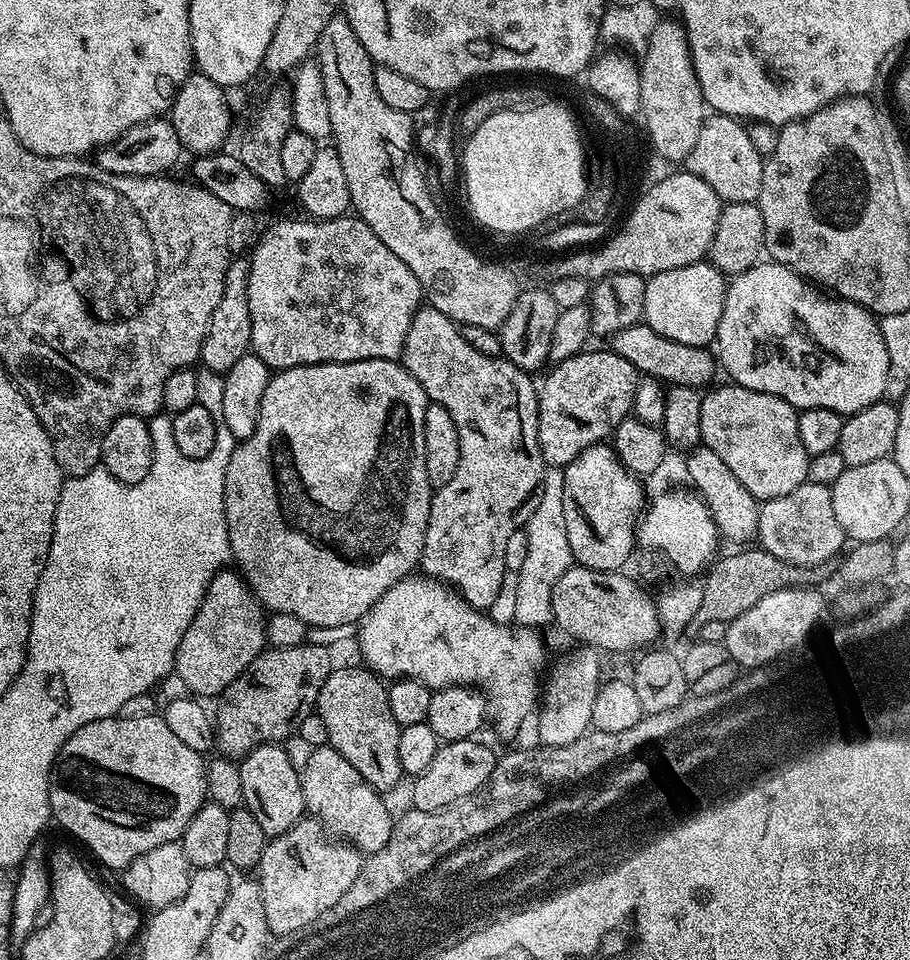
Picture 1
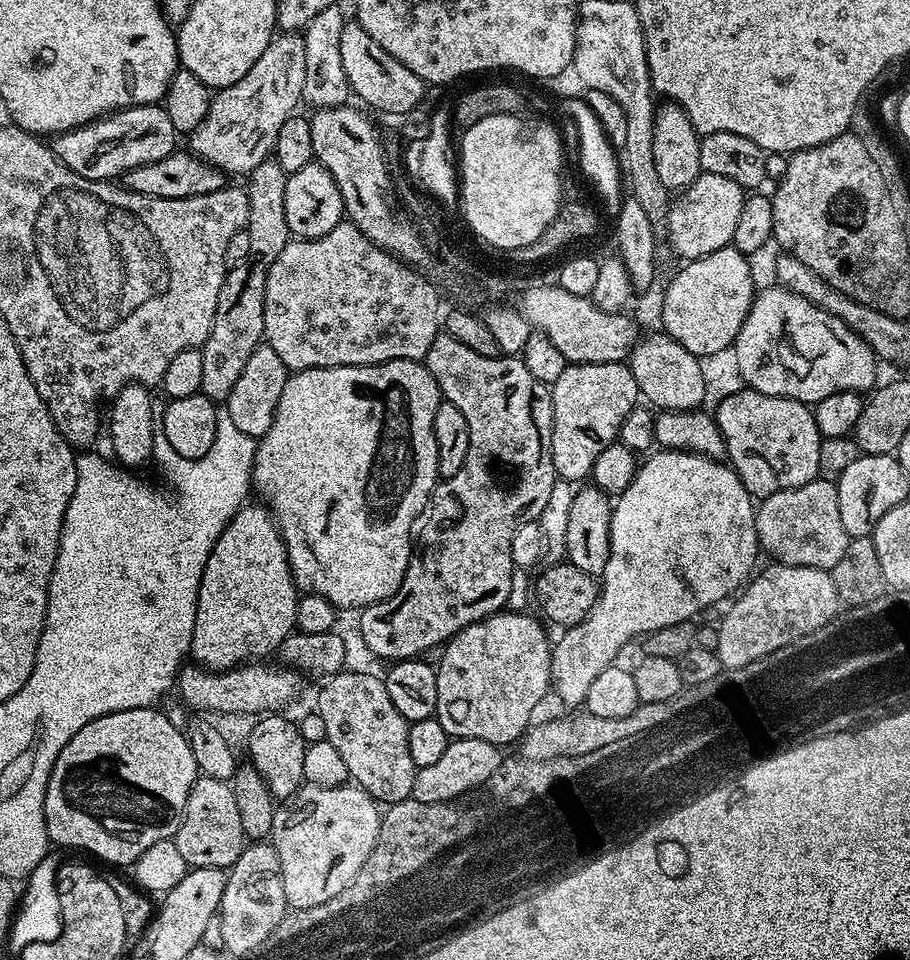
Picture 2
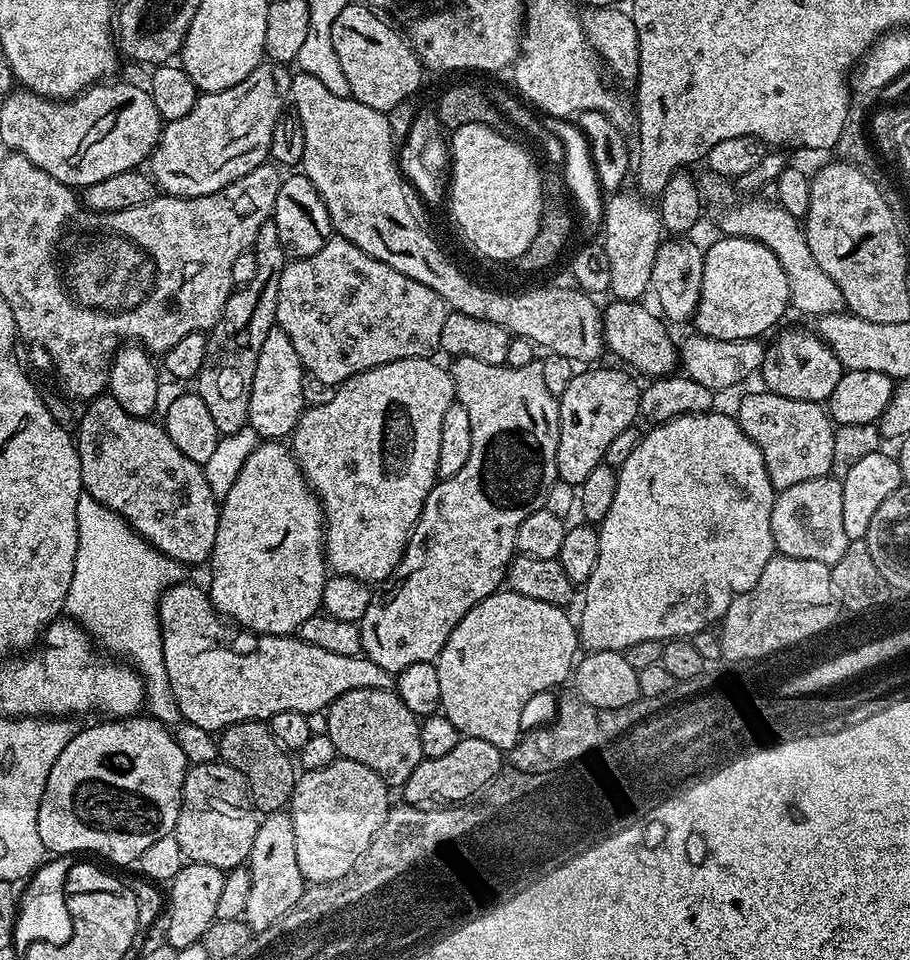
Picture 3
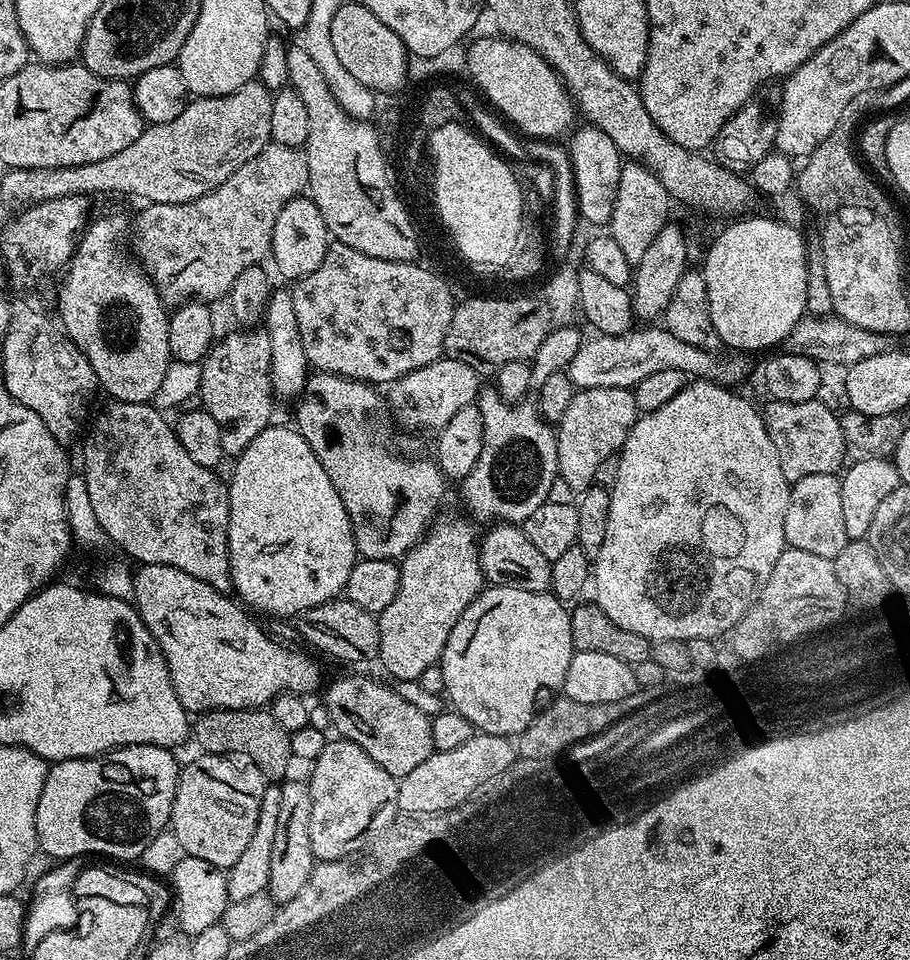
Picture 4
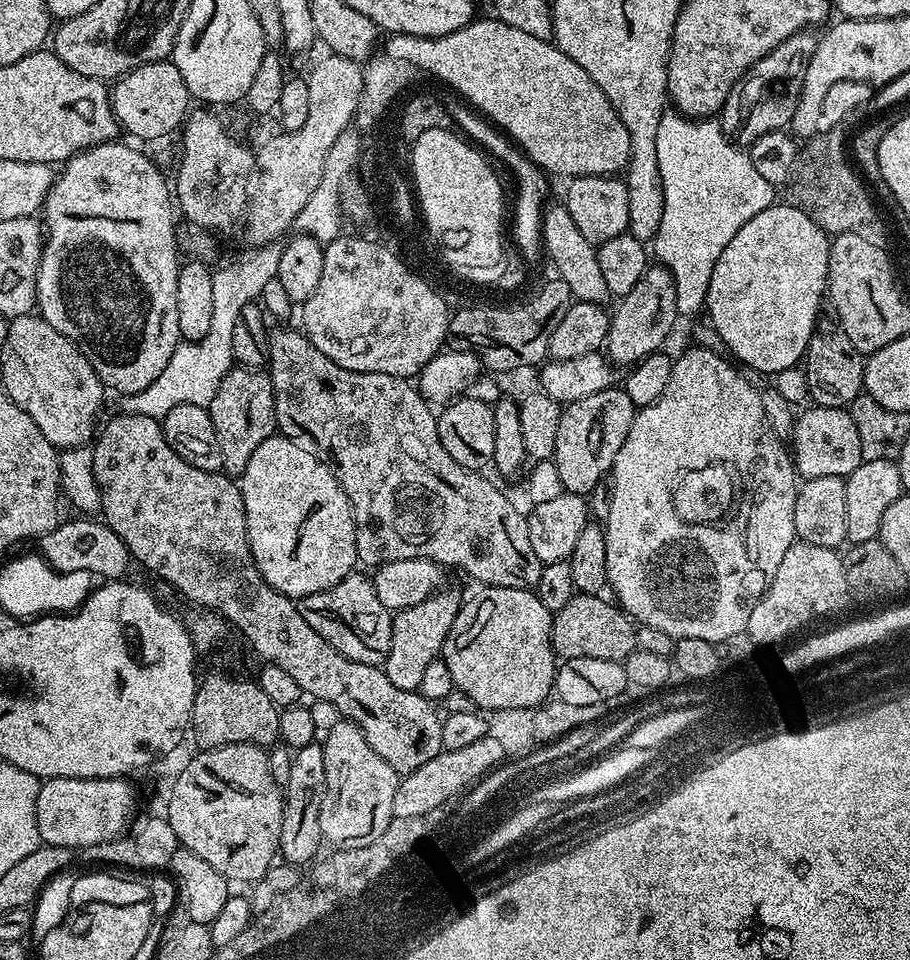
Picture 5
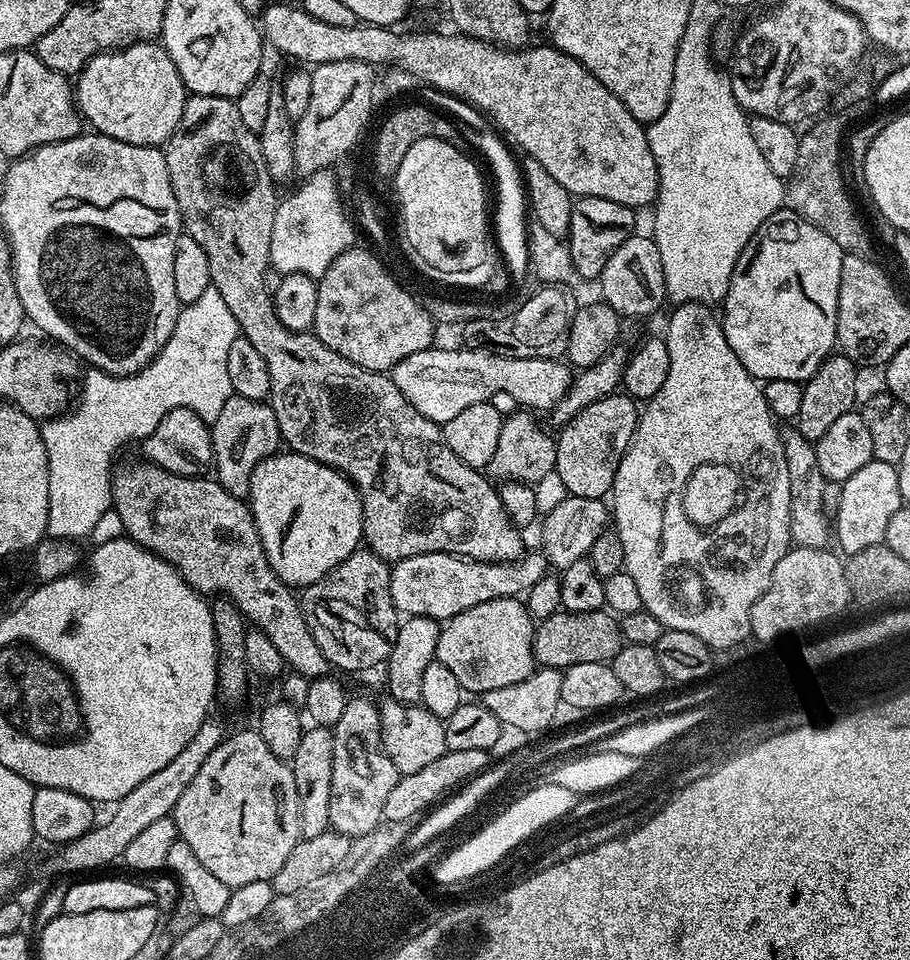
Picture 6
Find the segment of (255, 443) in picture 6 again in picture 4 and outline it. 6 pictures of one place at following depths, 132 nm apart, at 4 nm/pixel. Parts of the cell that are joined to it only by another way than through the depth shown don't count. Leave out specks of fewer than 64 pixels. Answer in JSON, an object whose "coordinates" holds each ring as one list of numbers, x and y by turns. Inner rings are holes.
{"coordinates":[[236,330,229,336,221,335,200,364,199,403,205,412,218,422,222,430,222,446,228,458,239,456,264,428,273,423,270,382,270,338,263,330]]}

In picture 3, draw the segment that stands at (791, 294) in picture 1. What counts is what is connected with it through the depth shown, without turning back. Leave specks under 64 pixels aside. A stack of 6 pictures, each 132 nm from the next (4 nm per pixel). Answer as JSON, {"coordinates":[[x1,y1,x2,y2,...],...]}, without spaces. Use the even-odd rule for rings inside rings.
{"coordinates":[[784,332,773,344,765,347,758,376,764,379,763,387,767,391,795,400,824,402,834,386,838,386,838,378,842,374,838,358,819,336,808,332]]}

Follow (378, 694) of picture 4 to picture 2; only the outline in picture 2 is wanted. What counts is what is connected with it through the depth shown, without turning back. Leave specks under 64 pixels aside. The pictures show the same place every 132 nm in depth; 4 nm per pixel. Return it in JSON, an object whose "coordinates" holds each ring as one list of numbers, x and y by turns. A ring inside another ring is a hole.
{"coordinates":[[341,670,336,675,327,677,316,696,314,708,322,714,326,740,330,742,330,746,334,746,334,750,338,750,342,762,346,762,349,777,362,785,381,805,391,806,407,800,411,797,417,770,414,758,410,758,409,721,404,720,402,714,398,714,394,702,390,702,390,694,386,694,386,686,379,675,348,671]]}

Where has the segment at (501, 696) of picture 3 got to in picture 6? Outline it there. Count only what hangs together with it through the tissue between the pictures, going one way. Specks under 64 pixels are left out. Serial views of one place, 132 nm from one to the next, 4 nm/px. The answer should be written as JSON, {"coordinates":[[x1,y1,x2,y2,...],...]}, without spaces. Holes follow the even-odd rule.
{"coordinates":[[507,596,470,606,440,629,436,659,458,677,465,693,481,694,530,678,534,671,532,633,534,621,525,601]]}

